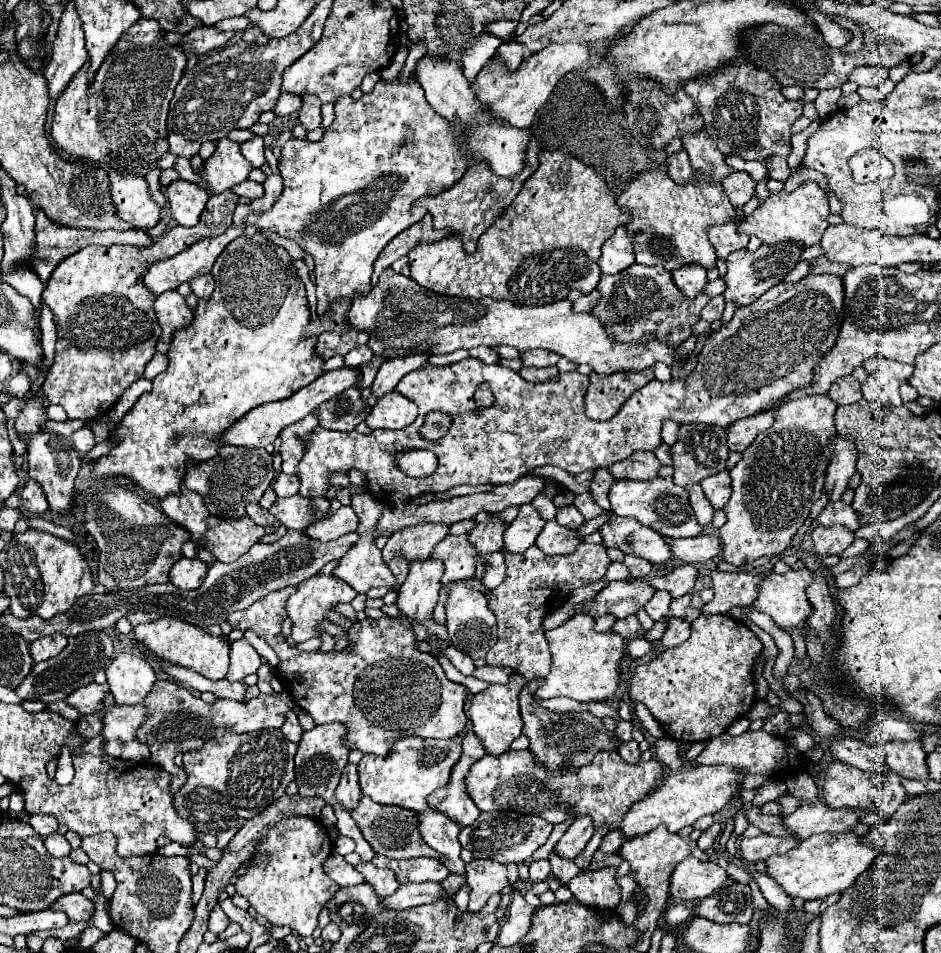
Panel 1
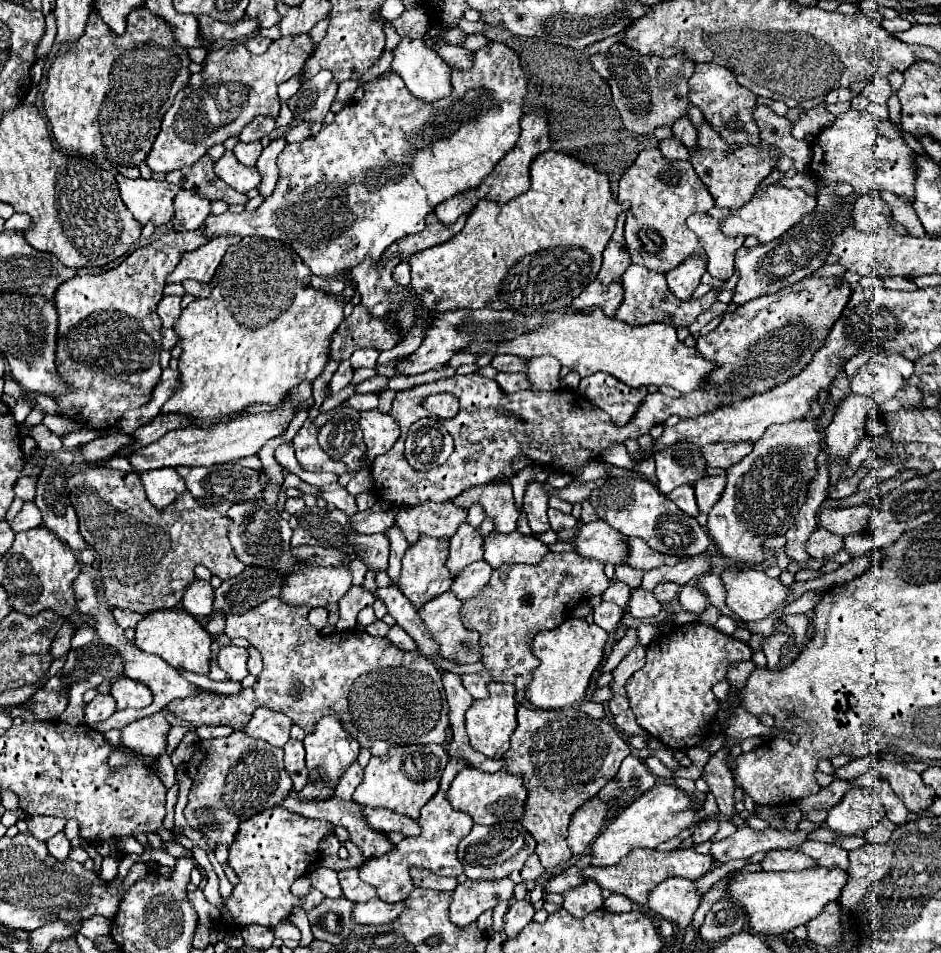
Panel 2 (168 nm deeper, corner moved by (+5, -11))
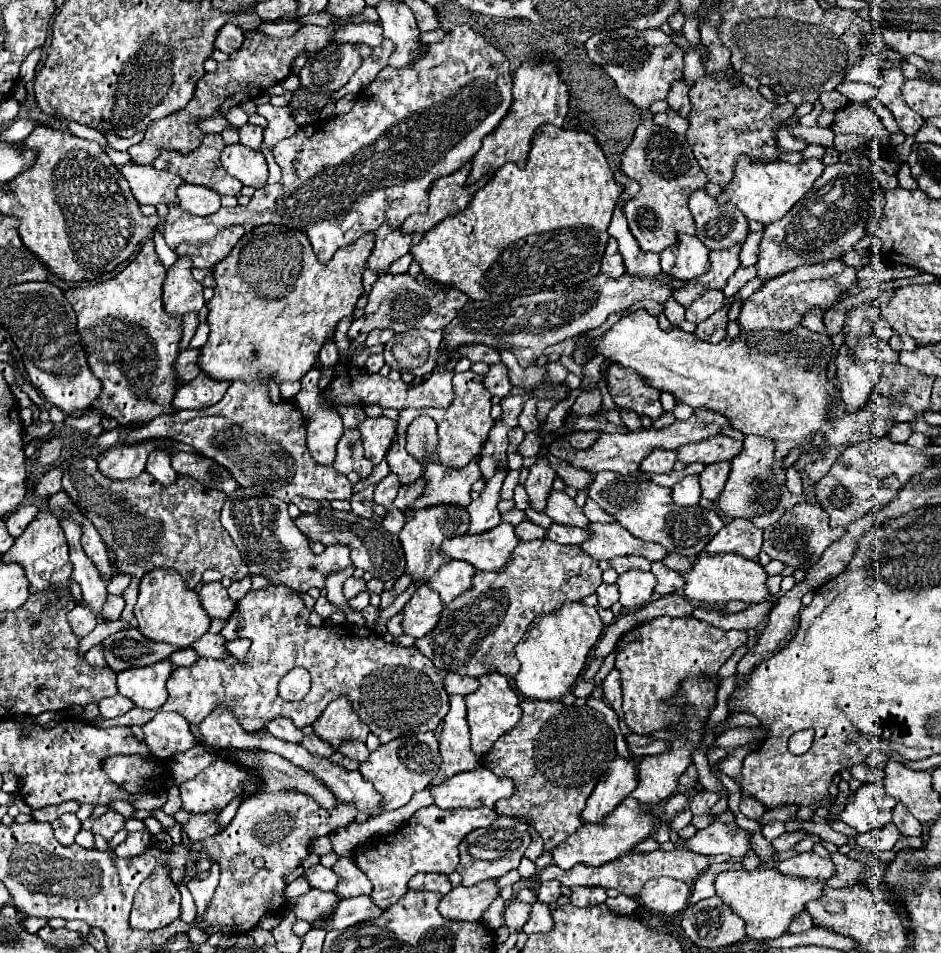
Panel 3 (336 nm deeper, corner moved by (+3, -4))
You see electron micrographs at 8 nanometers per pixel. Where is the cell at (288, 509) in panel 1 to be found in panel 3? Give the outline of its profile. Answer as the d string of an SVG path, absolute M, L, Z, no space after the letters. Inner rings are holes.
M321 508L313 514L299 514L295 518L295 526L309 538L317 540L323 546L331 544L345 544L351 550L353 564L363 572L369 572L373 578L379 580L397 580L405 572L405 558L401 556L401 542L397 536L385 536L385 528L377 526L373 520L357 516L353 510L335 510L335 508Z

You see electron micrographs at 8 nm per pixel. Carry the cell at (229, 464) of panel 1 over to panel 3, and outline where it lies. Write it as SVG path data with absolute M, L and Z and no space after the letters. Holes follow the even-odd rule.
M177 452L171 456L171 466L177 474L191 476L193 480L205 484L207 488L217 488L227 496L239 488L239 484L233 480L227 468L223 468L215 460L209 460L207 456L201 456L201 454Z

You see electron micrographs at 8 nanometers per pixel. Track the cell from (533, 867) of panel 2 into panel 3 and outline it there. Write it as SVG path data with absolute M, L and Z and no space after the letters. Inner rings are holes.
M529 826L529 832L531 832L531 836L533 836L533 842L531 842L531 846L525 850L525 856L531 860L531 862L535 862L541 854L543 854L543 840L541 840L541 836Z

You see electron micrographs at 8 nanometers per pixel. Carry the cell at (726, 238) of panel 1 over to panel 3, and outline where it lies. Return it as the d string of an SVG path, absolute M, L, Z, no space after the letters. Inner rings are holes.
M697 190L689 198L689 210L695 218L697 238L709 250L733 248L733 244L745 242L749 224L745 216L733 204L717 204L705 190Z

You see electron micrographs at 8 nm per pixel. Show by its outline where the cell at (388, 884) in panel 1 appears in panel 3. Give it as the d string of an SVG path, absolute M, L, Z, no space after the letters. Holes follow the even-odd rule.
M343 856L337 860L337 864L333 866L333 870L339 874L339 884L335 888L335 892L341 898L351 898L351 896L363 896L363 894L371 894L373 886L369 884L369 878L361 872L361 868L357 868L357 862L353 860L353 856Z

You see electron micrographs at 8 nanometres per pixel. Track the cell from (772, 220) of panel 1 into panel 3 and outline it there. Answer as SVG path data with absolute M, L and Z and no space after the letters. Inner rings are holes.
M741 156L741 160L735 166L735 176L729 188L719 196L719 202L731 202L737 206L747 220L755 220L763 226L773 224L781 220L809 188L813 188L813 182L821 176L823 172L823 162L819 158L809 158L803 160L801 164L793 166L783 160L775 162L753 162L747 156Z

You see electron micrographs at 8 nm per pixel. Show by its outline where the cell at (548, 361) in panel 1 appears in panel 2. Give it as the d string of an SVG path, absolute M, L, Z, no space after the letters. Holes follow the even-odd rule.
M495 355L491 361L491 367L495 367L497 371L507 371L507 373L525 373L527 371L527 361L523 357L515 357L515 355Z

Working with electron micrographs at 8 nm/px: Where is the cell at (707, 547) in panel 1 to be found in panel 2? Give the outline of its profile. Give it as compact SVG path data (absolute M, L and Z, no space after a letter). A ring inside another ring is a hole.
M627 537L625 541L627 541L625 565L629 565L629 567L641 569L641 571L649 571L649 569L653 569L653 567L679 563L679 557L657 553L657 551L653 551L643 539L639 539L639 537Z

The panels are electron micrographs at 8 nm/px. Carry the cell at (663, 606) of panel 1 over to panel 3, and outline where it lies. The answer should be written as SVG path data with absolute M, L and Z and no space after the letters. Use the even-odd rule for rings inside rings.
M631 570L617 578L617 586L621 592L619 602L623 604L623 608L635 610L651 600L655 590L655 576L651 572Z

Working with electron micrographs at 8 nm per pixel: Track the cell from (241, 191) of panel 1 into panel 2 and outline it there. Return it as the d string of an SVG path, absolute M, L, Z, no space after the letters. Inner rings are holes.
M205 155L201 161L189 165L189 167L181 167L177 171L171 171L167 173L165 177L169 183L175 183L199 197L205 197L205 199L221 199L229 205L233 203L241 203L245 205L247 203L247 195L231 189L227 183L223 183L215 171L213 171L213 161L209 159L209 155Z

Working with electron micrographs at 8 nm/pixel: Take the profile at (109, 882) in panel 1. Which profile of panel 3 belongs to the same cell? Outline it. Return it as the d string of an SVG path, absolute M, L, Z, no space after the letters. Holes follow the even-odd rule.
M131 832L125 842L121 842L113 852L119 858L133 858L143 854L151 846L151 834L149 832Z

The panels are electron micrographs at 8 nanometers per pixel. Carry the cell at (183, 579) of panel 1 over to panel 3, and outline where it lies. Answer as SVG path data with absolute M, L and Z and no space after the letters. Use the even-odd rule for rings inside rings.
M207 582L197 586L199 602L205 608L205 612L211 618L229 618L235 610L235 602L229 598L227 588L221 586L221 582Z

